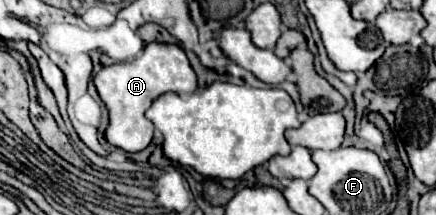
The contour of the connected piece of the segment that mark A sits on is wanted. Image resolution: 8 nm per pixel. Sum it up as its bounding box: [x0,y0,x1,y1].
[93,42,197,152]

